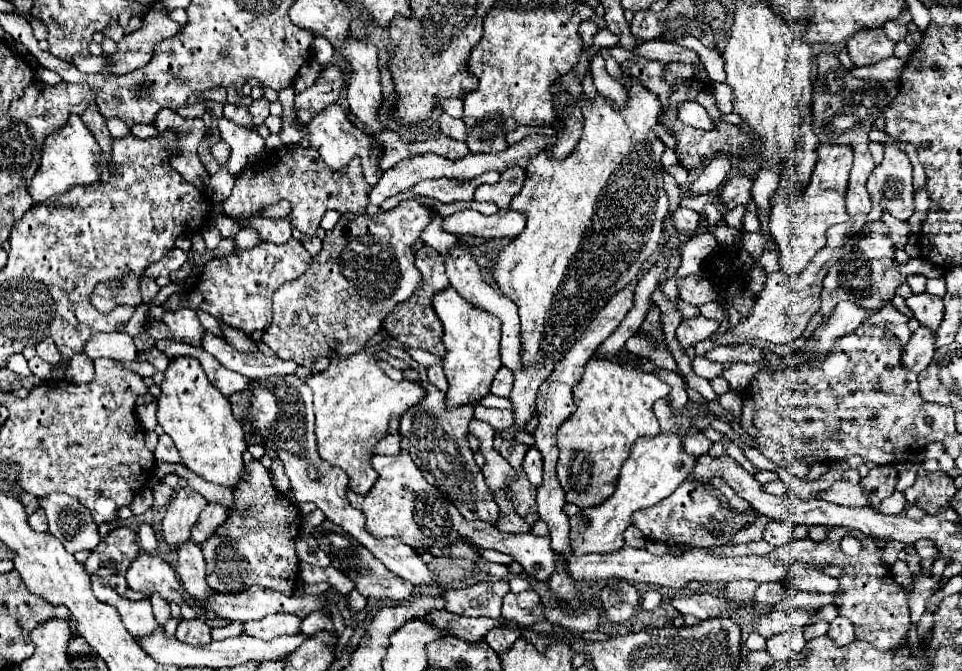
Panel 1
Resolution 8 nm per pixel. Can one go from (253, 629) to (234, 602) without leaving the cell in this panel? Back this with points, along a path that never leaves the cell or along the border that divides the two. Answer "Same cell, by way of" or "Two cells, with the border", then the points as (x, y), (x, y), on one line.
Two cells, with the border (243, 624), (263, 619), (266, 615), (274, 613), (293, 613), (303, 618)

